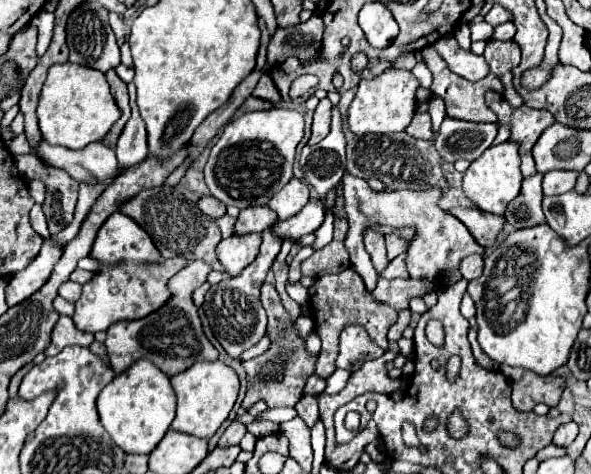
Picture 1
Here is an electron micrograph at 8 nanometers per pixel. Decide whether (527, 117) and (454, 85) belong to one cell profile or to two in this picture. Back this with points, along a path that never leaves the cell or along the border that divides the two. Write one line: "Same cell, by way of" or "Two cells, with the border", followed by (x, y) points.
Two cells, with the border (496, 123), (497, 115), (487, 106), (487, 103), (484, 99), (484, 95), (487, 93), (487, 90), (496, 90), (498, 93), (502, 93)

